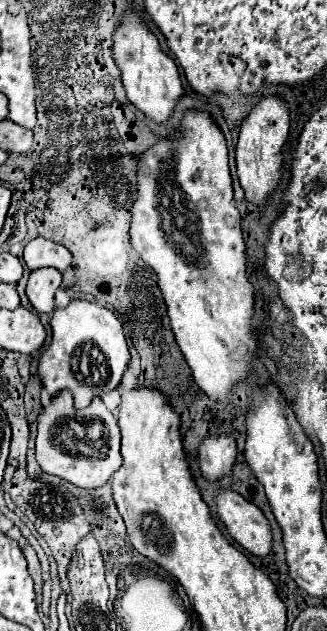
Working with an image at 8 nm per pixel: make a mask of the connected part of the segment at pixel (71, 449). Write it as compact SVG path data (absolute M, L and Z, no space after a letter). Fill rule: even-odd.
M62 392L58 398L52 398L50 406L42 408L38 416L36 460L44 472L60 476L78 488L104 486L122 464L116 416L108 412L100 398L94 398L84 410L74 410L72 394Z

